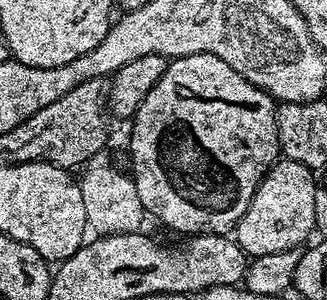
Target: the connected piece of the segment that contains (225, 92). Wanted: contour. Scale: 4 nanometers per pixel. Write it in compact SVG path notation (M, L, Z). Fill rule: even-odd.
M190 54L189 56L175 57L169 63L168 69L158 78L158 82L146 94L142 106L138 111L132 124L132 168L130 175L136 183L138 198L142 198L142 206L149 217L157 216L168 228L173 228L180 234L228 234L235 229L236 223L246 214L262 178L268 173L269 168L276 163L281 155L280 139L276 129L276 110L278 104L262 88L256 88L238 70L226 66L222 58L214 58L214 54Z

